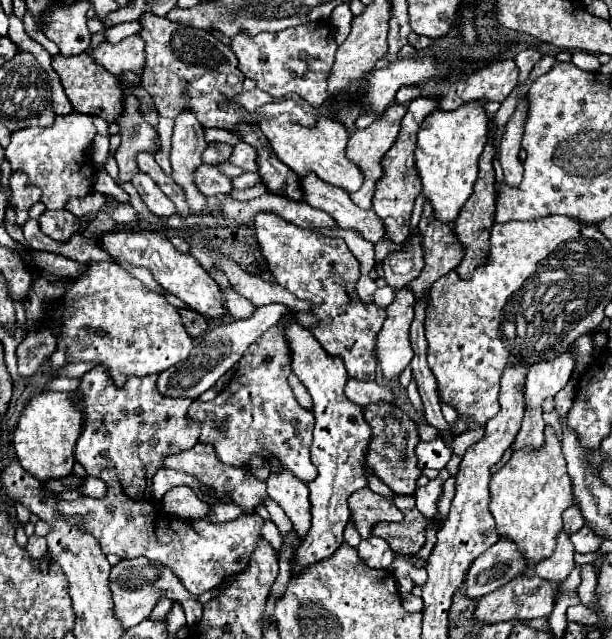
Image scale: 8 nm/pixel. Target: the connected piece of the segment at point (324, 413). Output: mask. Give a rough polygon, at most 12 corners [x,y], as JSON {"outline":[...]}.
{"outline":[[293,320],[277,322],[313,398],[311,530],[295,570],[333,554],[347,498],[367,486],[371,428],[347,372]]}

